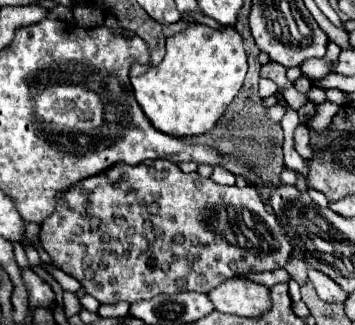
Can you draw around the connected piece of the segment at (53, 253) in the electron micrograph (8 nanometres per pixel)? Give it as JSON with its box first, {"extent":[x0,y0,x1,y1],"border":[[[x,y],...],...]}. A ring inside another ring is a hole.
{"extent":[40,160,292,304],"border":[[[160,160],[144,162],[138,166],[116,164],[116,168],[112,168],[112,172],[102,172],[100,176],[90,176],[88,180],[82,180],[80,184],[72,186],[64,196],[60,196],[56,212],[40,226],[40,236],[44,240],[42,248],[52,258],[54,266],[58,266],[66,274],[74,276],[86,288],[86,292],[92,294],[102,304],[112,304],[112,302],[122,302],[122,300],[128,304],[134,304],[140,300],[150,300],[158,294],[176,294],[176,292],[186,292],[186,290],[210,292],[212,288],[216,288],[224,280],[234,278],[234,276],[242,276],[246,272],[272,272],[272,270],[284,268],[288,264],[288,258],[292,256],[292,244],[290,244],[288,236],[282,234],[282,228],[280,228],[274,212],[262,202],[256,188],[252,188],[252,186],[244,186],[244,188],[220,186],[220,184],[212,182],[210,178],[202,178],[196,172],[184,174],[170,160],[164,160],[162,164],[160,164]]]}

